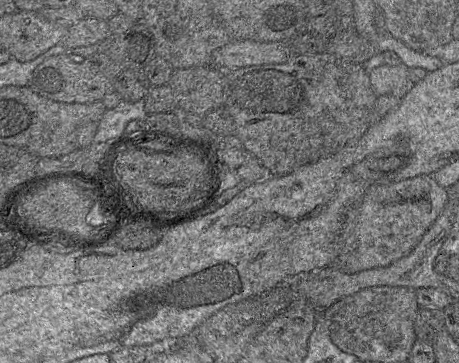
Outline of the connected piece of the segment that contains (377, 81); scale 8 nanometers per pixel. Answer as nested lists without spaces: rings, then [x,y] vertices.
[[[402,63],[398,66],[379,66],[368,73],[371,87],[377,96],[394,95],[403,98],[412,86],[408,70]]]

